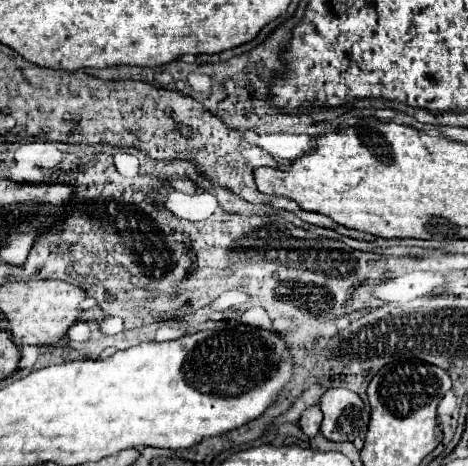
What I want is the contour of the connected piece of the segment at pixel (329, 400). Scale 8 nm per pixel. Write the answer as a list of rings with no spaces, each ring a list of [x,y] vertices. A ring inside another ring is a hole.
[[[328,389],[320,399],[324,421],[322,435],[328,441],[354,441],[366,435],[370,407],[350,389]]]

